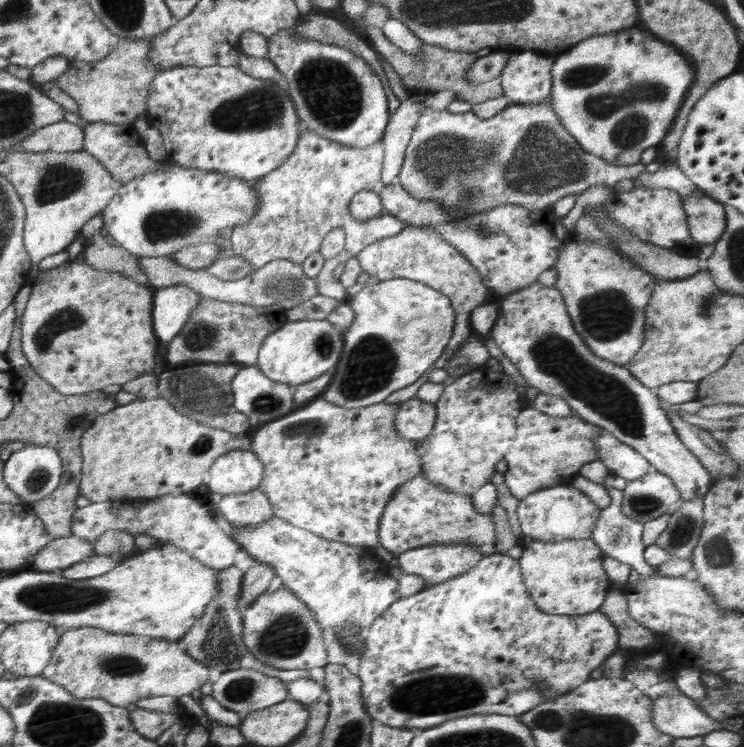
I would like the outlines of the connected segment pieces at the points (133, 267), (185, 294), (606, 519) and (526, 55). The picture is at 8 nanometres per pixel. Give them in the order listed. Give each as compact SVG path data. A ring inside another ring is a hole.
M99 233L85 242L83 260L96 270L120 272L139 284L149 284L147 274L137 262L138 256L128 252L121 245L110 245Z
M184 284L157 289L153 296L153 329L158 340L169 343L198 303L199 294Z
M602 483L602 487L604 487L604 489L608 491L608 495L610 495L611 505L599 514L590 539L596 543L597 548L600 548L604 554L624 564L629 564L640 576L648 578L652 575L658 575L657 567L646 563L643 557L645 549L642 544L643 524L622 514L621 502L623 499L623 490L610 487L605 483Z
M532 49L508 54L510 60L499 74L503 94L514 105L550 101L554 57Z

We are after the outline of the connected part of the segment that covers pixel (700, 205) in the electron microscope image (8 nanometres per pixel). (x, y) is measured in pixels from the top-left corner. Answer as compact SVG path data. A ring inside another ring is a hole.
M702 192L684 196L683 202L692 240L700 245L713 245L727 225L725 206Z

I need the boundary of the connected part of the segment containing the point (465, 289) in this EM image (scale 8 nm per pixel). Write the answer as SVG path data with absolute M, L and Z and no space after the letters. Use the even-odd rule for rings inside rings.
M404 223L404 228L394 236L382 238L361 250L356 256L362 270L368 273L370 278L376 278L378 282L387 281L391 278L406 278L413 281L423 282L434 290L439 290L450 299L452 308L455 310L455 325L452 336L445 346L445 351L435 360L435 363L416 382L406 388L397 390L386 398L388 403L404 403L415 396L416 391L422 384L428 382L428 376L432 370L444 370L449 360L459 352L459 348L471 336L472 330L469 324L469 314L479 306L490 302L490 290L484 286L478 271L469 260L455 247L448 244L440 235L427 231L422 227Z

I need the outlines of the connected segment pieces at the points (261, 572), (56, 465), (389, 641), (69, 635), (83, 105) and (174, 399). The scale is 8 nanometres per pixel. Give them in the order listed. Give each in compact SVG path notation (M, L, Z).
M254 559L254 562L241 579L239 596L241 600L241 612L250 607L258 595L268 590L270 580L274 578L274 575L275 572L272 566Z
M28 445L13 452L4 466L4 482L21 497L24 503L35 503L52 494L61 480L61 458L53 448Z
M494 554L483 557L480 562L476 563L476 566L460 576L449 578L446 582L441 582L436 586L426 587L412 596L399 597L374 620L365 633L365 649L358 664L357 676L362 682L361 698L365 704L365 710L373 720L398 728L429 729L443 722L470 715L501 714L518 717L540 703L558 698L591 679L592 671L604 663L599 657L592 658L593 652L604 653L604 655L612 654L612 650L620 649L618 637L615 626L599 610L570 616L546 614L543 610L538 609L523 581L519 559L514 559L506 554Z
M90 626L62 629L58 644L41 675L64 687L76 698L102 698L124 708L149 696L179 698L183 694L193 694L210 682L207 667L194 660L179 641L138 634L114 634Z
M120 38L119 43L116 45L116 48L108 57L102 59L102 61L99 61L98 63L88 63L88 62L81 62L81 61L70 61L68 64L68 70L65 71L64 74L60 75L60 78L57 78L57 82L55 83L56 86L60 87L66 94L69 94L78 105L77 112L78 116L80 116L80 121L78 125L85 126L87 124L90 124L91 122L105 122L105 123L112 123L112 124L121 124L121 125L128 125L128 124L134 124L134 120L138 116L144 116L146 118L147 116L147 100L148 100L148 93L151 89L151 82L152 79L160 72L164 70L170 70L170 68L174 67L168 67L168 65L160 65L160 63L154 63L152 61L152 55L150 55L150 52L152 52L151 49L151 42L153 41L153 38Z
M202 363L202 366L184 364L159 375L155 395L164 398L178 413L191 420L211 428L223 429L233 436L242 436L242 432L251 432L252 427L248 423L248 418L233 408L231 382L236 374L238 374L238 366L230 366L230 364L224 366L210 363Z

